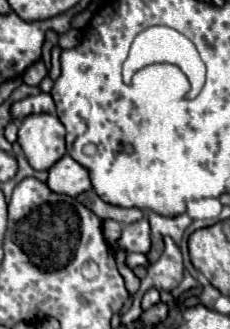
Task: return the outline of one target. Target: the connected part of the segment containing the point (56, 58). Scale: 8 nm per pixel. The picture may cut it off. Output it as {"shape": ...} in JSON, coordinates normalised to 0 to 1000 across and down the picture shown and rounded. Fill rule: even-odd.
{"shape":[[[248,137],[222,155],[222,207],[209,219],[209,231],[239,246],[265,219],[261,167],[270,149]]]}

